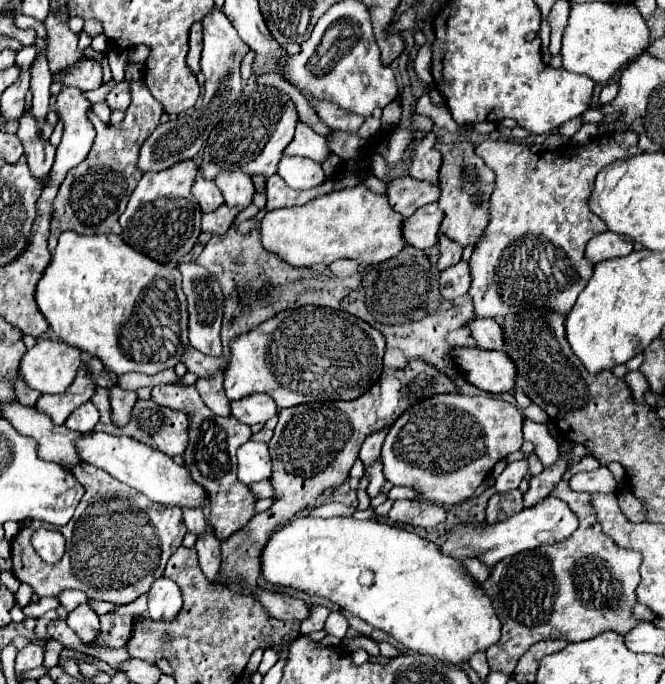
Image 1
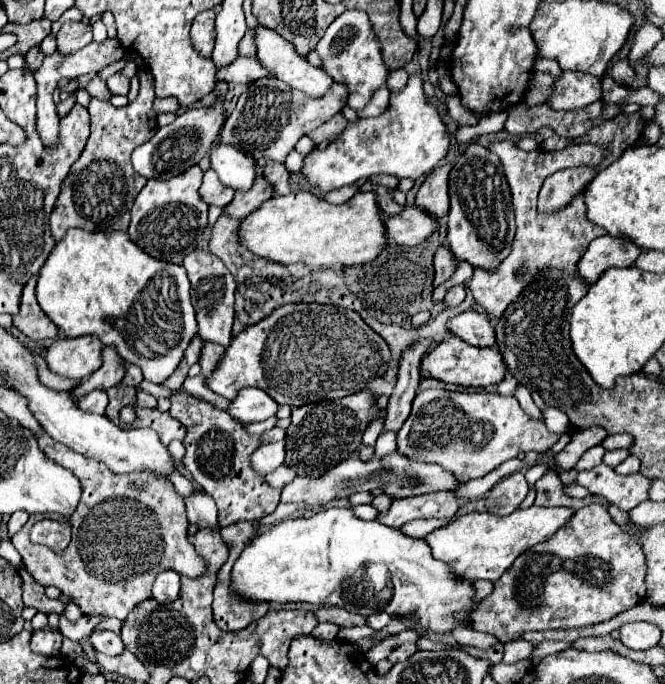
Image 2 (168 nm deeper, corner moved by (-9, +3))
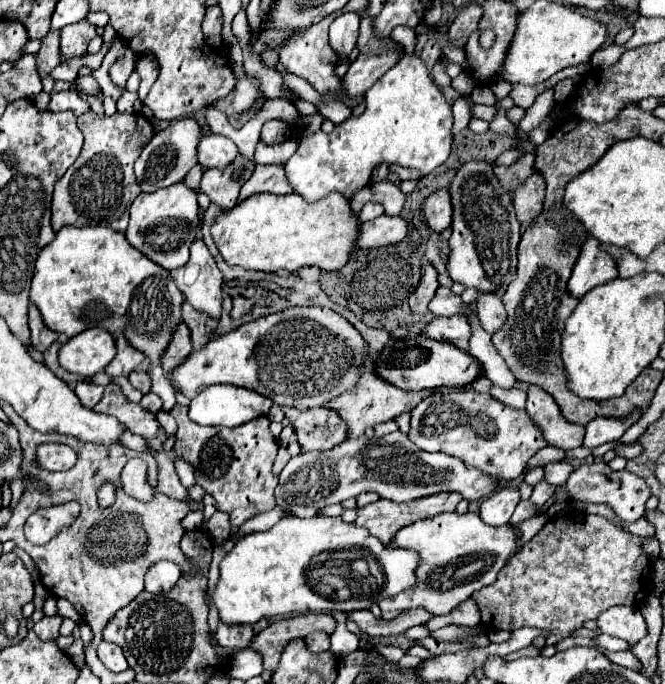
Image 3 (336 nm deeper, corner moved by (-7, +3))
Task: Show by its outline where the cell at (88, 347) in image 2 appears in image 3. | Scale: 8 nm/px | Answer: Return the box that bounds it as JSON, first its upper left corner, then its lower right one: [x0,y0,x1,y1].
[59,328,117,376]

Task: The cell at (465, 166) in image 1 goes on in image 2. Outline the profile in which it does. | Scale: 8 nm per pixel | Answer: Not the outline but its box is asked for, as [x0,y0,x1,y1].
[447,144,515,270]

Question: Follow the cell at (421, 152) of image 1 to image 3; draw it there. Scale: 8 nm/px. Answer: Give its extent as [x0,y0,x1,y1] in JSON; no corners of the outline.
[423,190,453,232]

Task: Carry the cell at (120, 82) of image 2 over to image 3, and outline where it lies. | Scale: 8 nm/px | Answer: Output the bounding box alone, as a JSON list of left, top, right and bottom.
[109,48,137,88]

